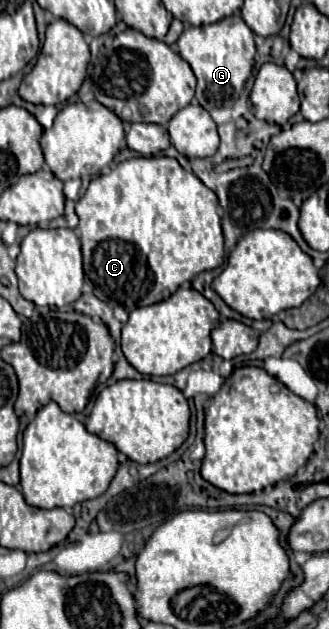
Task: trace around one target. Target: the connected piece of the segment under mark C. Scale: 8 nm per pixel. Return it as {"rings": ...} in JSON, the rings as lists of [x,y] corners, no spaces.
{"rings":[[[132,157],[122,161],[108,175],[92,179],[86,193],[76,203],[76,215],[80,219],[78,231],[86,285],[104,303],[122,305],[126,311],[164,301],[184,281],[224,263],[224,235],[216,193],[170,157]]]}

